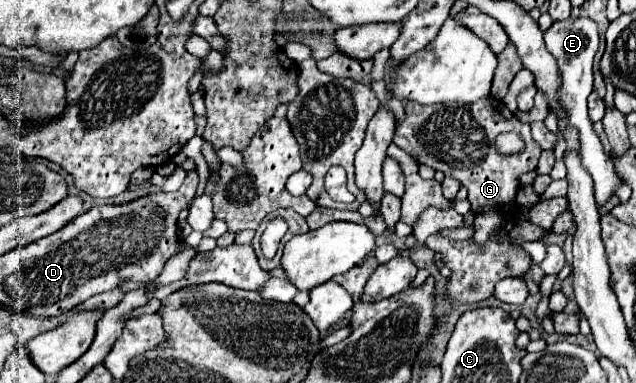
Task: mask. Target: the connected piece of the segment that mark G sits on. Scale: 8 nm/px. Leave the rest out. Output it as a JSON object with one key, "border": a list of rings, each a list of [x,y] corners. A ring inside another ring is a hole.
{"border":[[[483,97],[481,101],[475,103],[443,103],[443,105],[421,105],[417,101],[407,101],[405,103],[405,121],[397,123],[393,143],[403,147],[409,155],[413,155],[421,165],[429,165],[435,171],[443,171],[447,177],[453,177],[461,181],[461,185],[469,191],[469,203],[471,211],[477,213],[503,213],[509,217],[519,215],[517,207],[517,191],[519,191],[519,177],[531,169],[537,169],[537,161],[541,157],[541,147],[539,143],[533,141],[531,137],[531,127],[527,123],[521,123],[505,105],[503,101],[497,101],[493,97]],[[501,133],[519,133],[521,139],[525,141],[525,149],[521,153],[513,155],[503,155],[497,151],[497,135]]]}

